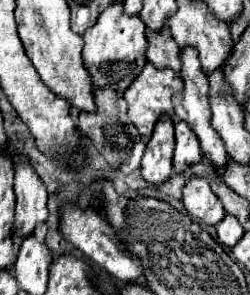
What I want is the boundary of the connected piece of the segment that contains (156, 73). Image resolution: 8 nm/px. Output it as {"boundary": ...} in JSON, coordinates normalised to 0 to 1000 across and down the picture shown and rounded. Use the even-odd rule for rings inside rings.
{"boundary":[[[584,210],[576,237],[496,312],[496,339],[512,346],[512,400],[536,414],[576,475],[608,461],[608,434],[640,393],[672,386],[704,400],[688,380],[680,325],[696,305],[728,305],[728,271],[688,231],[624,231]]]}

